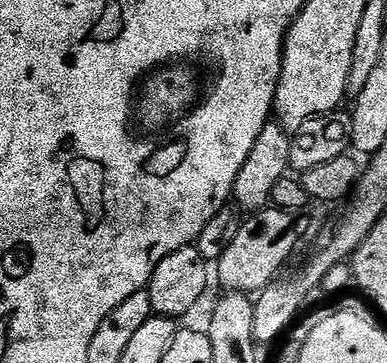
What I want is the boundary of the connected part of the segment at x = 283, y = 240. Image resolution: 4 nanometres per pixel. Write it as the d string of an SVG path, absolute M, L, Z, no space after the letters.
M273 208L251 213L247 217L250 219L239 225L236 236L232 236L232 244L224 248L224 256L217 260L218 282L223 286L221 289L250 296L275 281L283 273L282 265L293 256L294 249L306 234L306 216L301 210Z

